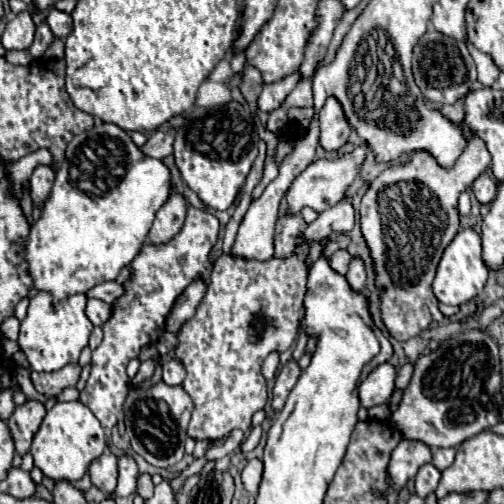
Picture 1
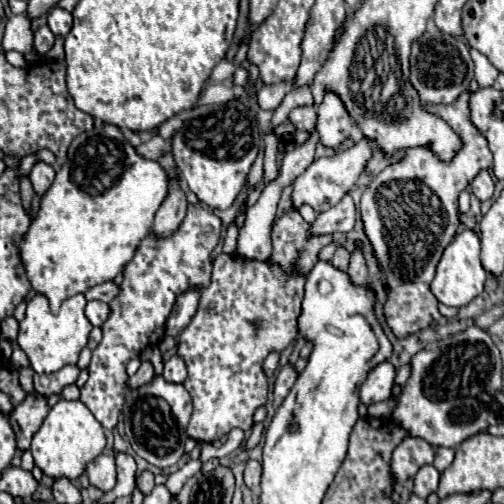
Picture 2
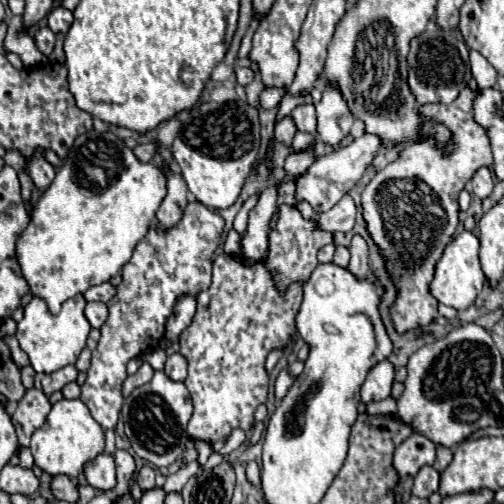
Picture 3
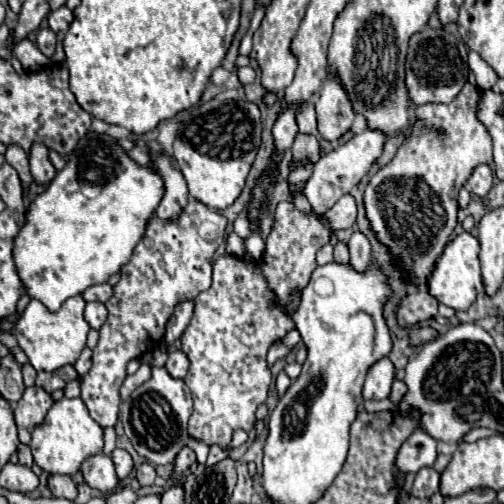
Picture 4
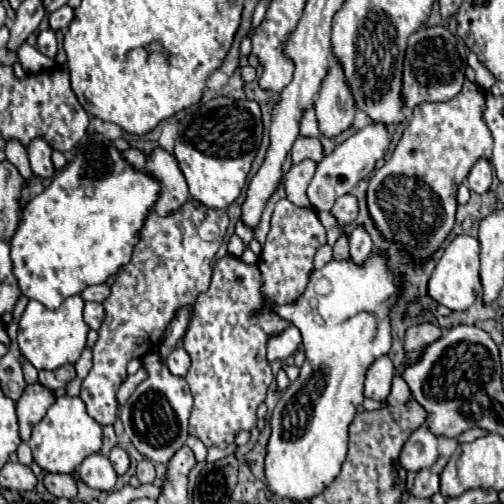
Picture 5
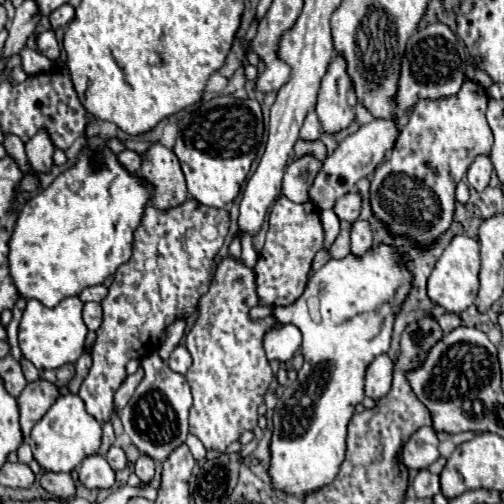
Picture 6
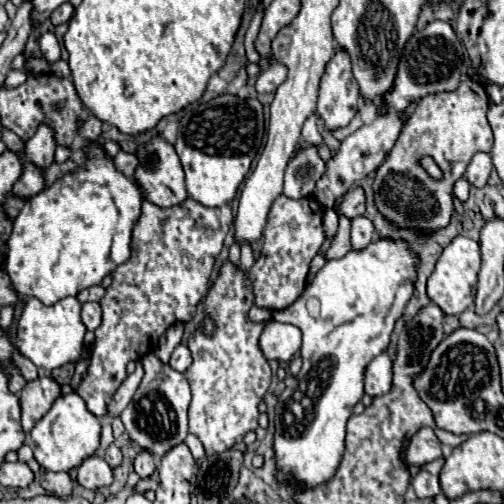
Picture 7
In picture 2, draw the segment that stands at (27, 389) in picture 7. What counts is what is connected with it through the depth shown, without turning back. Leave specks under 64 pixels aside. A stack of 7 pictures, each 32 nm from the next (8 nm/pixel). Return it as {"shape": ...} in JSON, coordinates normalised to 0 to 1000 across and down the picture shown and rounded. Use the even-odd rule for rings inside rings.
{"shape":[[[56,782],[52,794],[28,810],[16,833],[32,861],[32,885],[40,897],[60,889],[60,873],[71,861],[71,853],[83,845],[91,821],[95,821],[95,802],[91,790],[79,782]]]}

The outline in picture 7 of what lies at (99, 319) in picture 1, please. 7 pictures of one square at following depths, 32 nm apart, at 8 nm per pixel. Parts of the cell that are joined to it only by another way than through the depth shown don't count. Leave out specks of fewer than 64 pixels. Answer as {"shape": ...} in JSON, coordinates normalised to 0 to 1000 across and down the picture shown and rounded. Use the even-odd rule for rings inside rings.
{"shape":[[[171,599],[163,607],[163,639],[175,655],[190,655],[202,639],[202,611],[194,599]]]}

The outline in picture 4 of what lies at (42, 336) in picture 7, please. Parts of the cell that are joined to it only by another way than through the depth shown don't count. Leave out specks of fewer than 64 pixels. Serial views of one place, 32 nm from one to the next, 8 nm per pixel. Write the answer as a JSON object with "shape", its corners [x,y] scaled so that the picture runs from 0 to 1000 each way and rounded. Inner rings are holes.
{"shape":[[[143,587],[135,591],[115,619],[99,619],[79,595],[60,595],[52,615],[44,619],[44,631],[32,639],[28,667],[40,683],[40,690],[52,698],[60,722],[71,730],[71,738],[107,738],[131,722],[147,722],[171,687],[171,667],[179,659],[175,639],[167,635],[167,591]]]}

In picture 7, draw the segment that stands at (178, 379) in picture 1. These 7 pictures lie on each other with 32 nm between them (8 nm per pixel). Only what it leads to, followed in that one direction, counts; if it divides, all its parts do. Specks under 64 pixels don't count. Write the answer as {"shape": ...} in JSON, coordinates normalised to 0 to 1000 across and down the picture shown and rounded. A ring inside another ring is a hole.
{"shape":[[[357,683],[341,706],[337,706],[337,718],[333,718],[349,738],[369,738],[373,726],[381,722],[381,706],[377,706],[377,694],[369,690],[369,683]]]}

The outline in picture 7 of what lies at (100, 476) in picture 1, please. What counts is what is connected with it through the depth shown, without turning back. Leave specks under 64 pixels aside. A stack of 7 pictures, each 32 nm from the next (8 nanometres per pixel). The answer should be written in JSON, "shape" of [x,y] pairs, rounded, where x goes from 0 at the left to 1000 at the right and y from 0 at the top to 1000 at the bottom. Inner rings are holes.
{"shape":[[[179,905],[155,925],[155,956],[167,968],[190,972],[202,964],[218,964],[226,956],[226,940],[206,909]]]}

